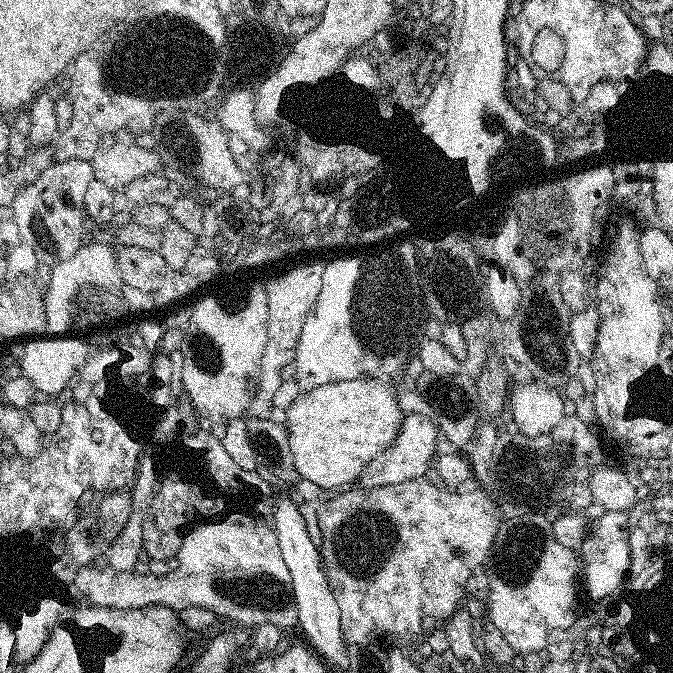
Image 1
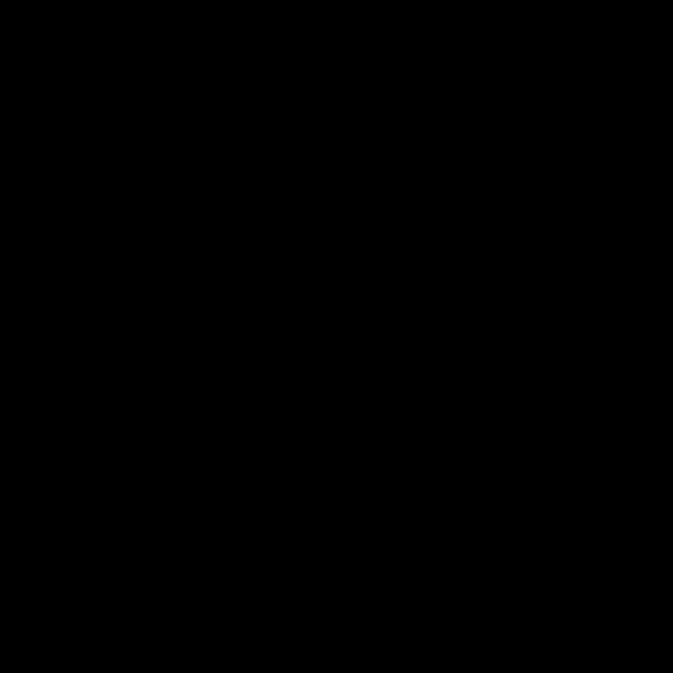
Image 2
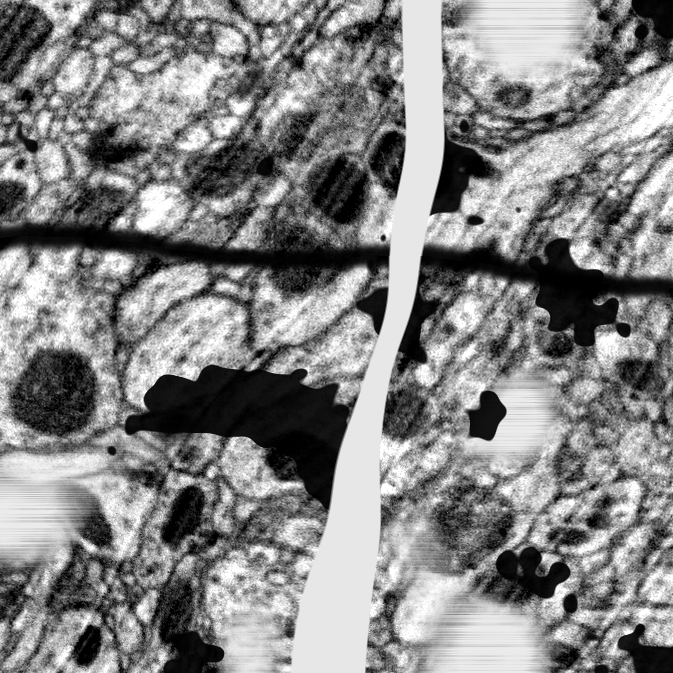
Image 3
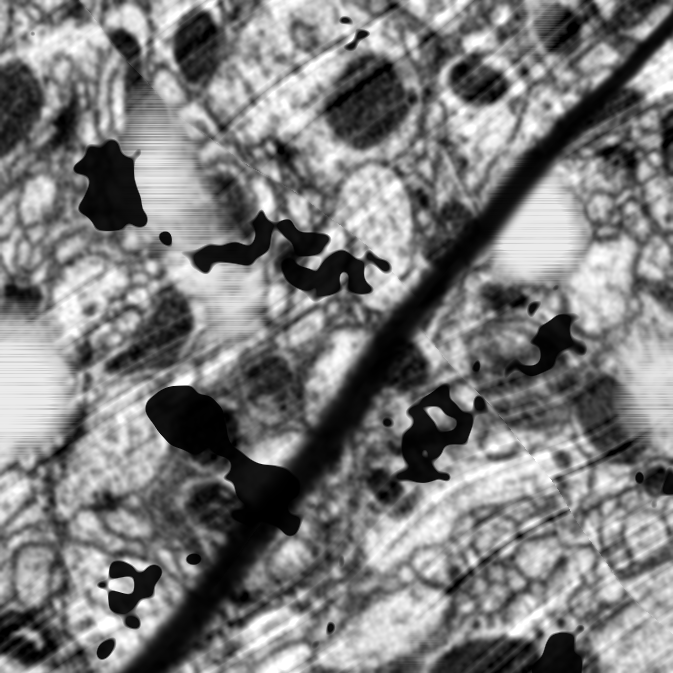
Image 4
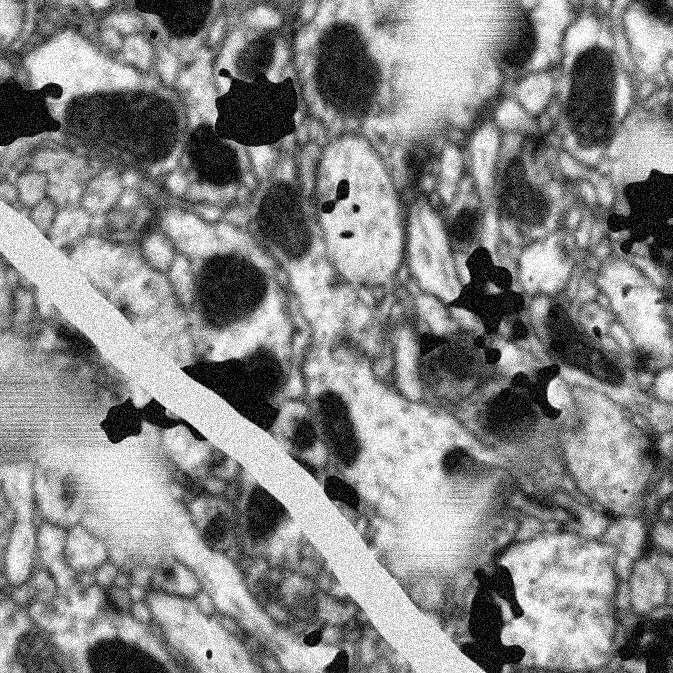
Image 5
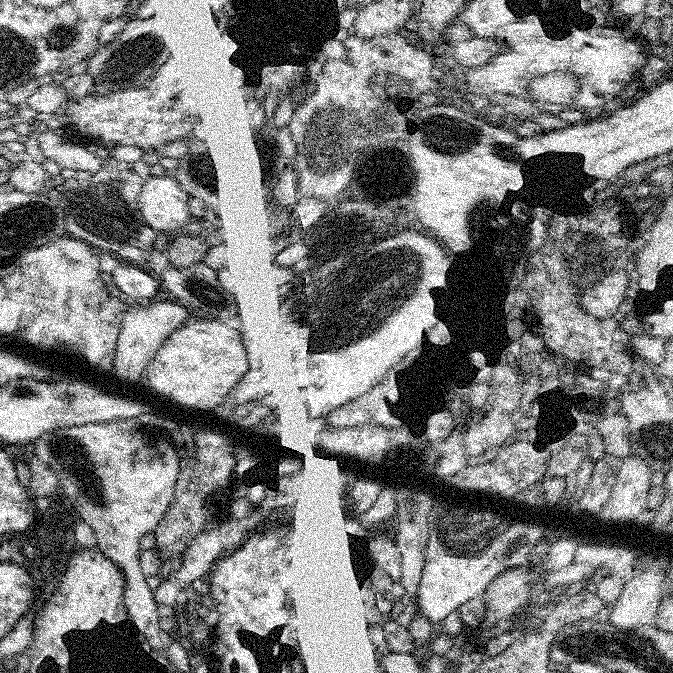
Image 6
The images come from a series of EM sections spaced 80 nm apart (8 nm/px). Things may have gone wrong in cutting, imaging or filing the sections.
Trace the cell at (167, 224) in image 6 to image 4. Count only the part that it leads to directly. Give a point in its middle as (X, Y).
(194, 275)

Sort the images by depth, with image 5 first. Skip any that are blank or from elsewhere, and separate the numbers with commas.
5, 4, 3, 1, 6

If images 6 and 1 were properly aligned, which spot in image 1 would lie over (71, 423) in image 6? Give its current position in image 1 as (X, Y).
(298, 583)

